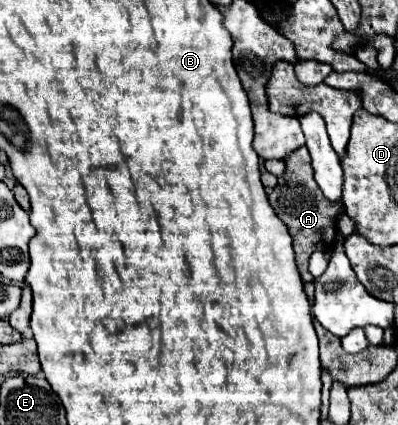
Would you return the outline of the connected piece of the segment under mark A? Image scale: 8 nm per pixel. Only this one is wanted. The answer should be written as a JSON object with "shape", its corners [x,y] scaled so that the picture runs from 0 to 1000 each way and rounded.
{"shape":[[[769,344],[749,348],[744,358],[734,358],[719,372],[719,405],[698,419],[698,433],[693,433],[693,442],[683,447],[683,456],[673,466],[678,466],[678,485],[688,489],[698,513],[724,532],[724,546],[739,565],[744,621],[749,621],[759,659],[784,664],[789,649],[774,635],[774,612],[779,612],[784,593],[799,579],[809,579],[814,560],[839,560],[849,508],[864,499],[859,471],[849,471],[849,480],[819,471],[819,461],[809,456],[809,447],[799,442],[799,433],[789,424],[784,376],[779,376],[779,362],[774,362]]]}

